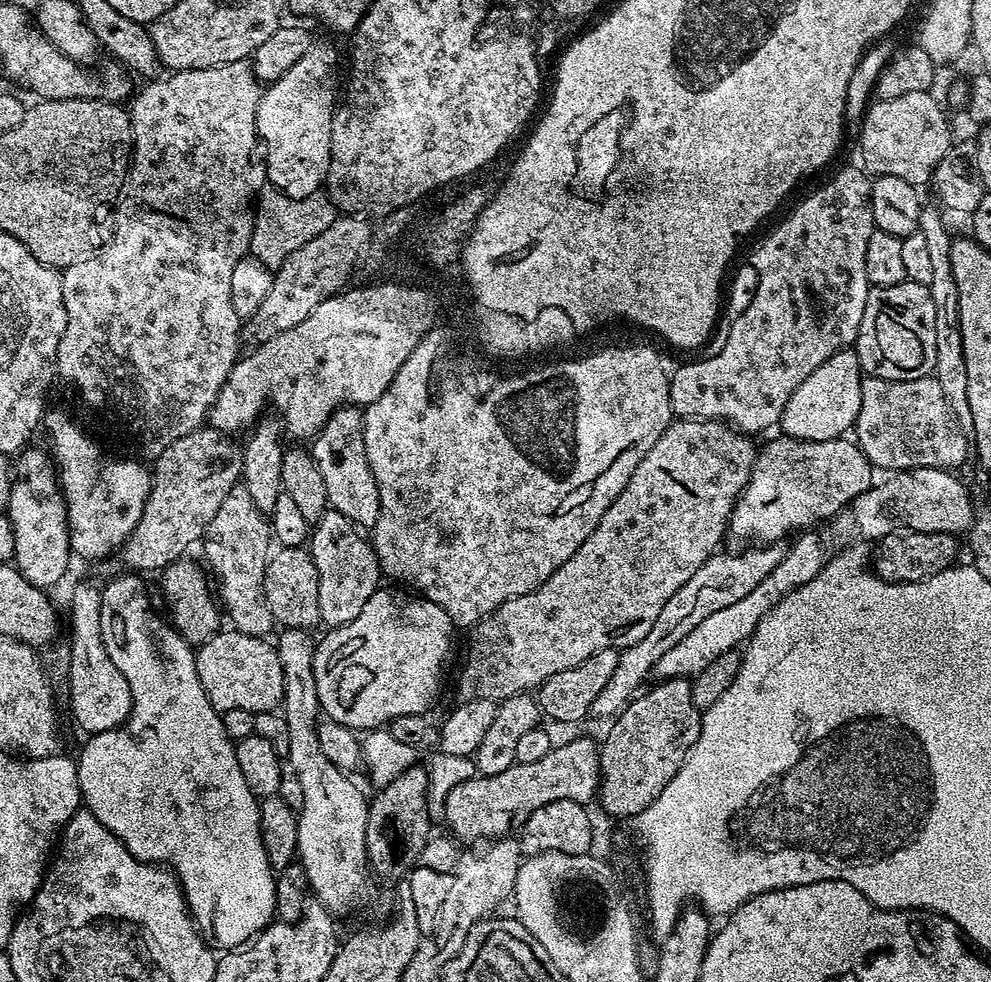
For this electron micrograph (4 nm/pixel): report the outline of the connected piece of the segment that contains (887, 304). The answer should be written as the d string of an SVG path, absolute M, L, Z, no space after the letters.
M906 279L894 286L872 288L854 345L861 373L883 380L913 380L933 375L934 324L935 306L929 285Z

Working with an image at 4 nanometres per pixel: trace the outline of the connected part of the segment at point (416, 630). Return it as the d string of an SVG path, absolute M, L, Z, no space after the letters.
M379 588L370 596L366 605L362 606L362 611L353 622L343 624L342 627L329 629L326 636L315 645L314 654L314 680L318 690L320 709L323 715L332 721L338 722L356 732L368 732L379 729L393 720L395 717L402 717L404 714L427 713L433 704L440 690L440 676L444 668L444 662L449 658L452 650L452 634L456 632L452 619L440 606L435 606L429 600L418 596L413 596L404 592L394 592Z

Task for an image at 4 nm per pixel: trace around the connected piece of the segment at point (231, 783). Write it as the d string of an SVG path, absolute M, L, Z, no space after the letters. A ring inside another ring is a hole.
M124 574L128 576L116 576L108 585L100 588L102 598L102 642L106 646L106 654L110 654L110 662L122 670L122 678L130 682L130 694L132 695L132 709L128 715L128 721L114 730L98 732L87 737L88 745L78 755L78 782L80 783L80 799L83 807L94 814L110 834L114 834L134 854L134 858L143 860L146 864L157 866L170 866L177 880L180 881L180 889L184 892L184 901L188 904L188 913L192 915L192 921L200 929L201 936L207 938L217 949L236 950L248 943L252 937L257 936L262 929L273 923L276 907L274 906L274 894L276 893L276 876L268 865L266 850L262 846L262 834L260 833L260 805L258 797L246 786L246 778L242 778L242 770L238 770L238 758L235 747L230 746L228 735L220 721L221 713L206 698L206 690L202 690L202 682L196 673L196 653L193 645L187 644L179 632L172 627L167 619L164 620L152 609L152 600L144 589L144 584L139 575Z

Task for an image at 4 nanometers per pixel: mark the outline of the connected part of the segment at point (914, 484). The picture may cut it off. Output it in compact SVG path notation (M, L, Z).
M912 468L909 472L894 472L885 475L885 480L873 483L850 505L852 528L864 540L875 542L886 534L895 532L951 532L967 533L972 522L974 500L968 497L956 474L942 468Z

